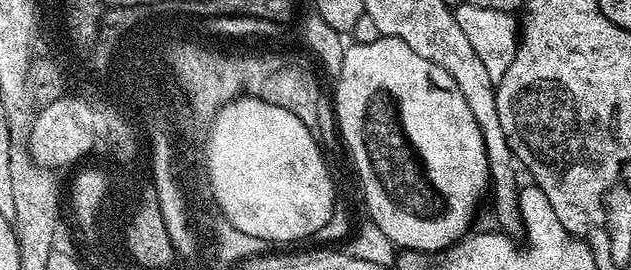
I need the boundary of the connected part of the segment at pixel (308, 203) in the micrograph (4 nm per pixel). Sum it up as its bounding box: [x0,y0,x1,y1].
[210,96,334,244]

